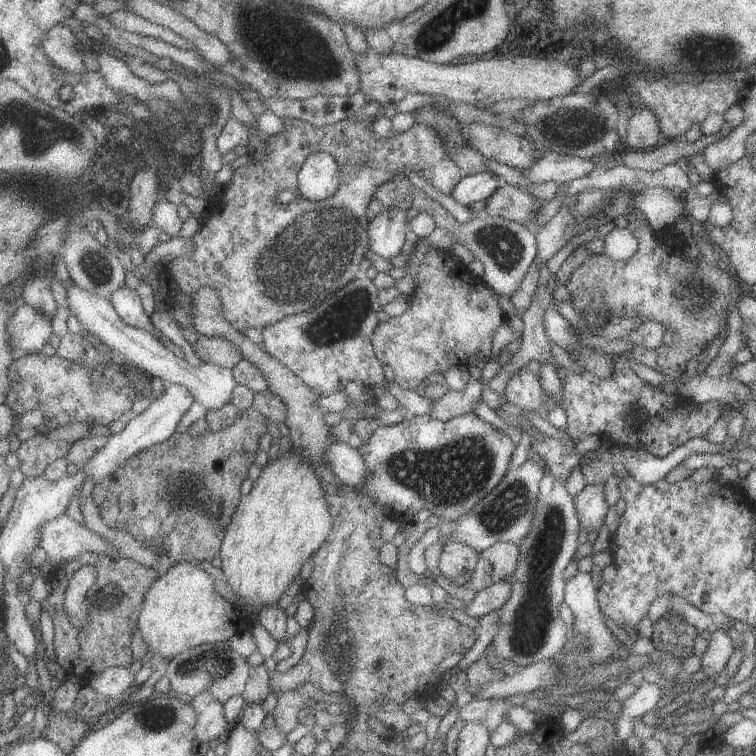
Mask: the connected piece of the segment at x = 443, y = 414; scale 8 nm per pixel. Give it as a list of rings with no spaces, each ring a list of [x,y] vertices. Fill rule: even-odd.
[[[470,376],[464,390],[451,390],[442,398],[434,401],[432,414],[435,414],[437,419],[448,421],[456,418],[456,416],[468,414],[468,412],[473,413],[474,403],[482,400],[484,387],[485,385],[480,380],[478,381],[473,376]]]

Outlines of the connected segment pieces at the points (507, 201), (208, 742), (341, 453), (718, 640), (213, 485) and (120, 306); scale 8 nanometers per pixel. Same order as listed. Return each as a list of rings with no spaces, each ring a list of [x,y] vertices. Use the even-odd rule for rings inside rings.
[[[504,183],[494,194],[486,200],[484,212],[493,217],[502,217],[517,224],[537,224],[536,212],[541,208],[532,194],[518,186]]]
[[[208,690],[195,697],[192,703],[199,713],[199,727],[196,728],[199,745],[203,748],[214,746],[218,738],[234,726],[226,718],[224,702]]]
[[[339,440],[336,444],[332,444],[330,450],[326,452],[326,460],[343,483],[360,488],[368,482],[366,480],[370,474],[368,462],[361,450],[350,446],[350,443]]]
[[[724,629],[711,634],[708,648],[702,656],[702,672],[707,679],[720,676],[734,650],[734,644]]]
[[[254,408],[242,413],[236,424],[226,430],[214,432],[208,427],[204,434],[196,436],[191,435],[188,429],[186,432],[176,432],[166,442],[138,452],[118,472],[96,484],[93,497],[104,521],[128,532],[128,512],[128,516],[132,516],[132,522],[128,522],[132,532],[128,533],[160,556],[155,565],[160,576],[168,574],[178,562],[207,560],[211,563],[223,551],[227,530],[243,503],[242,484],[248,480],[250,468],[261,451],[260,440],[268,432],[268,424],[270,419]],[[192,462],[200,464],[200,474],[194,472],[196,466],[192,468]],[[200,480],[206,480],[206,494],[202,496],[192,494],[196,482]]]
[[[124,286],[124,288],[120,288],[119,291],[116,291],[110,300],[112,300],[112,304],[118,309],[120,316],[122,316],[128,324],[132,324],[132,326],[136,326],[136,328],[148,330],[148,332],[155,333],[155,335],[158,336],[160,330],[156,327],[156,324],[152,322],[150,314],[146,312],[144,302],[142,302],[142,296],[140,296],[136,289]]]

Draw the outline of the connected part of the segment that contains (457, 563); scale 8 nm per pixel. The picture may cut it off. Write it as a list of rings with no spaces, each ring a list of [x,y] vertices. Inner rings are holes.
[[[450,543],[444,548],[440,559],[441,574],[453,584],[465,586],[472,579],[479,559],[479,551],[464,544]]]

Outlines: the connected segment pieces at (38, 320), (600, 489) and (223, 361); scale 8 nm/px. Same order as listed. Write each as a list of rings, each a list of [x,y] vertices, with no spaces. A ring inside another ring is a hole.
[[[25,303],[18,305],[10,329],[16,356],[41,354],[55,334],[54,318]]]
[[[604,482],[586,485],[585,489],[574,497],[574,506],[580,526],[584,526],[588,532],[593,528],[600,530],[609,509],[604,496]]]
[[[200,337],[193,348],[204,363],[217,364],[231,369],[245,359],[238,346],[230,344],[230,340],[220,337]]]

